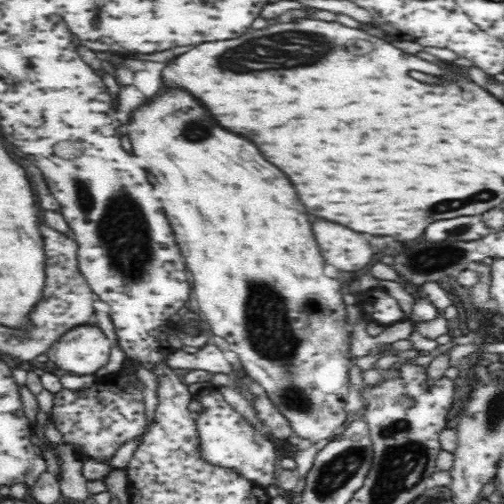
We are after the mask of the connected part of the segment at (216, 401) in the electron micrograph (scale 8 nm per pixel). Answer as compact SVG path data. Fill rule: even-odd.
M216 388L200 391L195 397L204 407L204 412L195 418L199 456L214 467L230 466L238 470L238 475L246 476L265 488L276 485L276 448L267 433L236 411Z

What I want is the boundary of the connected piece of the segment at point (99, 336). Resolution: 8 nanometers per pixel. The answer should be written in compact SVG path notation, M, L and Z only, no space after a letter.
M95 322L66 332L52 349L50 359L70 373L94 374L108 364L114 344Z

